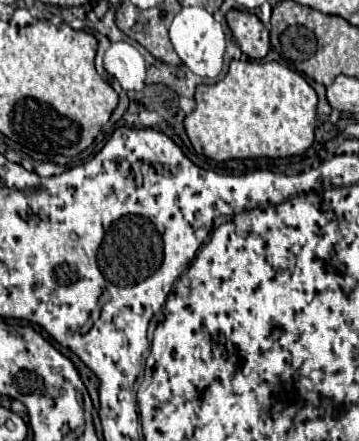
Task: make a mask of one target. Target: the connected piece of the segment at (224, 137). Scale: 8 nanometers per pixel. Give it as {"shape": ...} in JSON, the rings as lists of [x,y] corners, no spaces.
{"shape":[[[232,60],[224,80],[216,84],[200,84],[196,90],[196,108],[186,116],[184,128],[198,154],[214,160],[230,158],[284,158],[304,154],[314,142],[316,122],[316,92],[304,80],[302,74],[278,64],[278,62],[254,62]]]}

